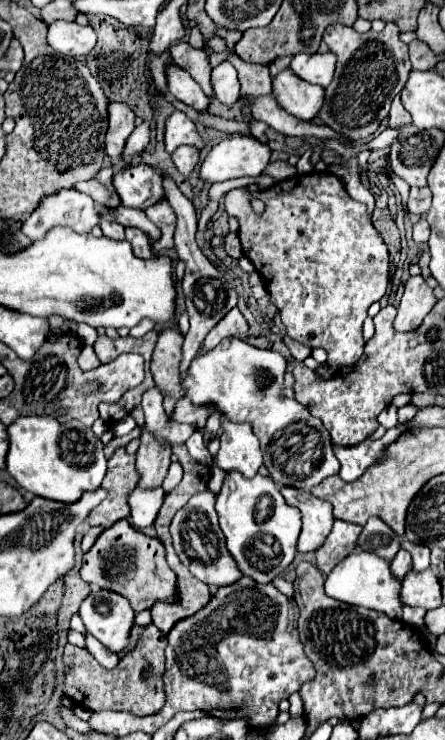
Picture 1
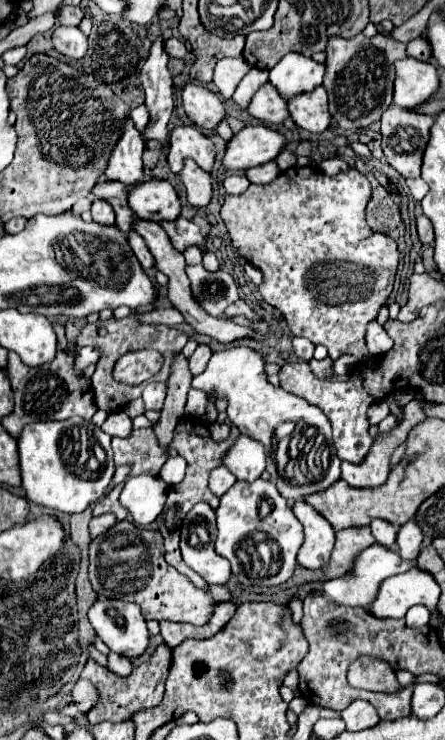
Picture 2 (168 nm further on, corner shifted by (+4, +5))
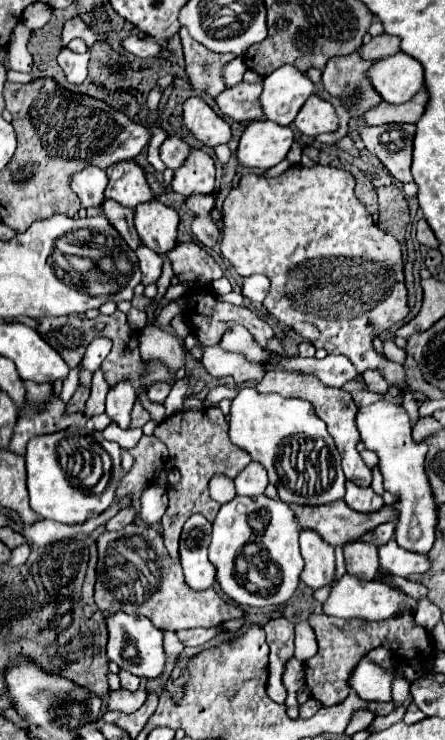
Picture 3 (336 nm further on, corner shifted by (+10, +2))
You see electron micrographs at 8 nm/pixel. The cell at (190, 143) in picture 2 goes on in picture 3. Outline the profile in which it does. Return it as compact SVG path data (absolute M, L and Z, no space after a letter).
M190 148L186 162L174 172L172 184L184 198L192 194L212 194L214 192L214 160L200 148Z

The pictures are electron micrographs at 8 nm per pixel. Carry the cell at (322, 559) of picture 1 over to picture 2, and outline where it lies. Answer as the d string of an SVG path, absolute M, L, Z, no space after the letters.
M370 527L344 529L336 533L336 545L330 557L328 567L324 569L328 577L342 577L350 571L350 565L356 561L356 553L362 553L368 545L374 545L376 539L370 533Z

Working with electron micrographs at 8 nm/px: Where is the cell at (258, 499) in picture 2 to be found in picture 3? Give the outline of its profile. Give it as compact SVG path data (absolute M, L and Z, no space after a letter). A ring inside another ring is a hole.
M260 494L258 498L236 496L234 500L222 504L212 526L214 526L214 532L212 532L212 544L210 544L208 556L210 556L210 562L216 566L218 584L234 602L242 606L264 608L264 606L282 606L294 596L294 590L300 582L304 560L298 548L298 522L294 520L294 512L290 510L288 504L280 500L272 500L264 494ZM250 540L258 540L268 552L268 558L278 566L278 572L270 574L270 578L260 574L262 584L252 584L248 574L240 574L236 570L236 556L240 554L240 548Z

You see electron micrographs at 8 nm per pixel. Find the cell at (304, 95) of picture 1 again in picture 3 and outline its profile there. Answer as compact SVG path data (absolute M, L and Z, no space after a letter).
M312 94L306 100L306 104L300 108L292 126L298 128L306 136L318 136L322 132L334 132L338 128L336 110L328 100L320 98L318 94Z

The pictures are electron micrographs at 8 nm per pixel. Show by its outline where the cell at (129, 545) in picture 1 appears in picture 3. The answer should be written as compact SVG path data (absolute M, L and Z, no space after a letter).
M128 524L122 532L104 532L96 544L98 576L94 600L106 614L122 610L126 614L146 616L156 628L172 632L182 628L212 628L242 616L240 606L224 602L214 588L202 592L192 590L184 582L180 562L168 558L162 536L146 524Z

